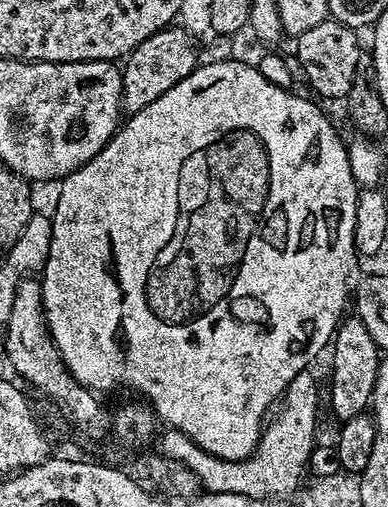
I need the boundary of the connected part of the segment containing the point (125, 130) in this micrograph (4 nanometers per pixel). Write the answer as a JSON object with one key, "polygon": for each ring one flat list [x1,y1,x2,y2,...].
{"polygon":[[219,59,216,63,205,64,204,67,202,64,196,66,195,71,189,73,189,77,177,81,177,85,173,85,173,89,169,89,169,93,161,93,161,97,157,97,157,101,145,105,145,109,134,112,128,118,131,120,128,123,126,120,120,126,119,130,115,132,115,136,103,146,101,153,97,153,97,157,93,157,85,165,81,165,72,175,68,175,66,179,58,184,59,200,56,201,55,211,53,210,51,215,49,253,41,268,43,308,47,314,47,324,51,330,53,341,57,345,69,373,73,373,73,377,82,387,86,387,88,391,104,393,103,391,113,390,116,383,119,387,128,387,129,390,136,391,139,394,136,396,149,401,151,410,162,422,164,419,164,424,168,428,182,431,195,441,201,449,205,449,219,458,225,458,229,461,241,461,254,453,259,438,263,434,264,423,269,412,276,406,277,400,282,396,293,377,297,376,297,373,301,370,310,368,314,364,314,359,323,350,325,350,324,352,328,350,329,344,334,340,335,331,344,318,345,312,343,310,346,307,348,310,357,286,353,279,351,281,351,255,353,256,352,231,361,187,356,183,353,171,350,168,350,157,347,156,348,144,345,139,339,136,338,129,327,120,326,113,318,105,320,106,314,98,299,96,295,94,294,90,278,87,262,76,258,66,251,64,250,67,249,64,242,63,239,59]]}

